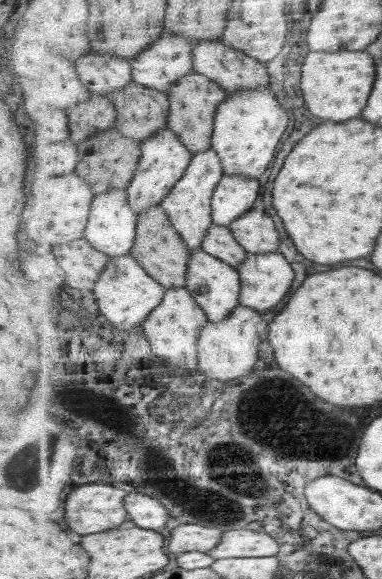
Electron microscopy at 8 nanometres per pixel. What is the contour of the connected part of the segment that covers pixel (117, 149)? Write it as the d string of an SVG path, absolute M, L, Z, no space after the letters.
M117 128L97 133L96 137L89 138L78 149L81 150L81 164L78 164L77 172L89 180L97 195L111 189L128 189L142 159L142 144L125 136Z

